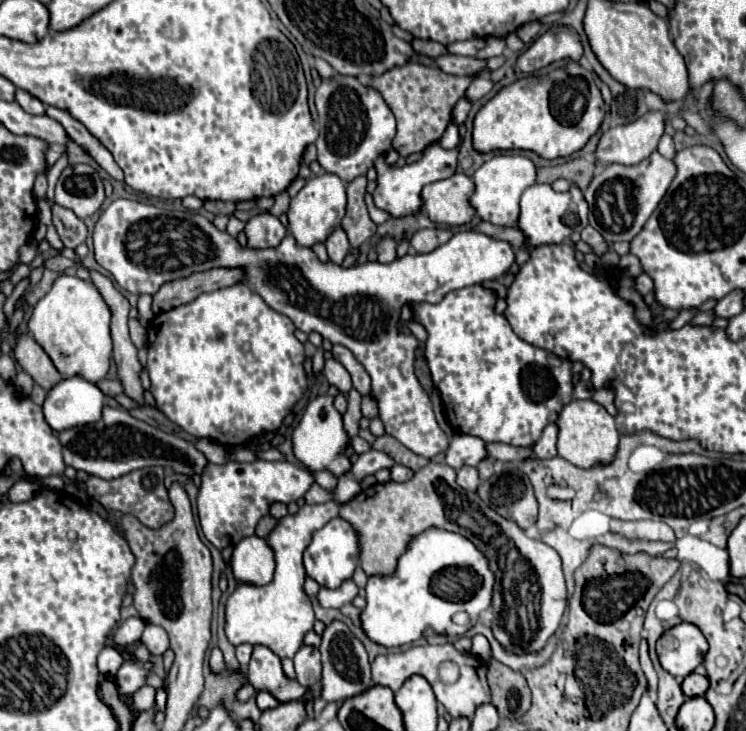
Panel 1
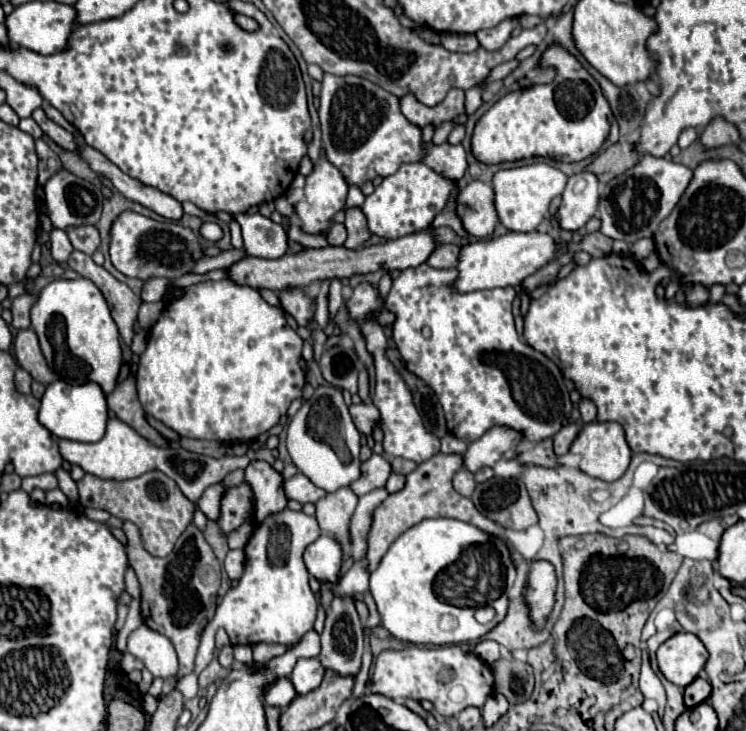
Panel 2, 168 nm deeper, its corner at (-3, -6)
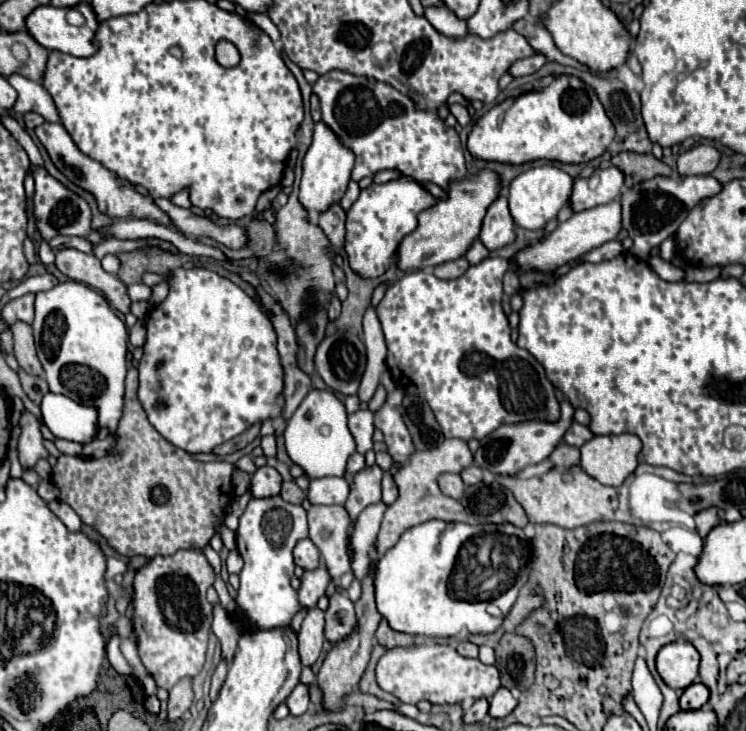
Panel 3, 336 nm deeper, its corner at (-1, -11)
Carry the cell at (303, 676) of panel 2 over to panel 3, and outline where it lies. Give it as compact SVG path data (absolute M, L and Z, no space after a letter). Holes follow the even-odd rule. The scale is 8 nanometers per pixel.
M299 683L285 703L287 703L291 715L303 715L309 709L309 687Z

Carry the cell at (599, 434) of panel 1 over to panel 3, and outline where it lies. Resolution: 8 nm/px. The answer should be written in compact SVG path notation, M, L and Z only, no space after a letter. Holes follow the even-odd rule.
M597 435L581 447L581 467L603 485L619 487L639 465L637 435Z

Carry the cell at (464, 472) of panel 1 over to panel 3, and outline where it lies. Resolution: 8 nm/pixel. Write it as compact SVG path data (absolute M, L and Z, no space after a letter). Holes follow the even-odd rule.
M441 473L441 475L437 477L437 483L439 483L439 489L441 489L445 495L449 495L449 497L453 497L453 499L461 499L465 485L463 485L463 481L461 481L459 475L455 475L455 473Z

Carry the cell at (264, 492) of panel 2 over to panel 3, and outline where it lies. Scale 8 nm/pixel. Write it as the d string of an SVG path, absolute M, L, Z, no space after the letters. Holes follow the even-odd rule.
M265 465L259 467L257 473L251 477L251 493L253 497L269 497L269 495L277 495L281 491L281 475Z

